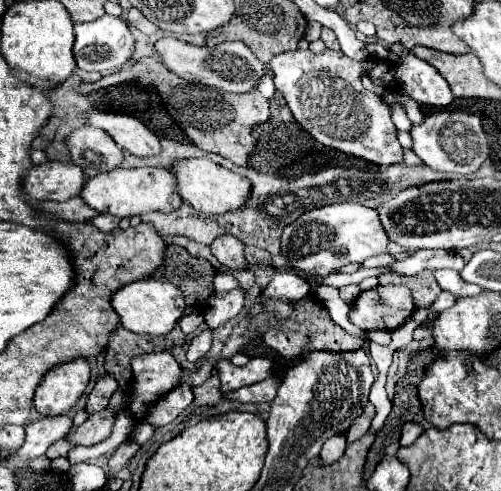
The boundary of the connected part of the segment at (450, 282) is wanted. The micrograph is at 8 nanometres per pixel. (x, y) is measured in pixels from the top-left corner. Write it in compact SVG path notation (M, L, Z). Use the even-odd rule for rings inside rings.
M435 270L435 278L437 278L437 282L439 282L441 290L451 292L455 298L473 296L473 294L483 292L483 288L481 288L481 286L465 282L465 280L459 276L459 272L453 272L453 270Z

